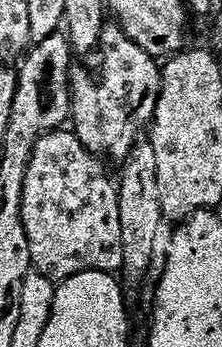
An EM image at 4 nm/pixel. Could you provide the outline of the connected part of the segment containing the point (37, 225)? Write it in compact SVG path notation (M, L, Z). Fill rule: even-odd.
M72 129L51 130L43 135L31 152L23 180L21 219L27 236L32 269L60 284L71 276L88 270L120 271L123 262L123 228L119 228L119 200L117 186L109 179L105 165L77 139Z

